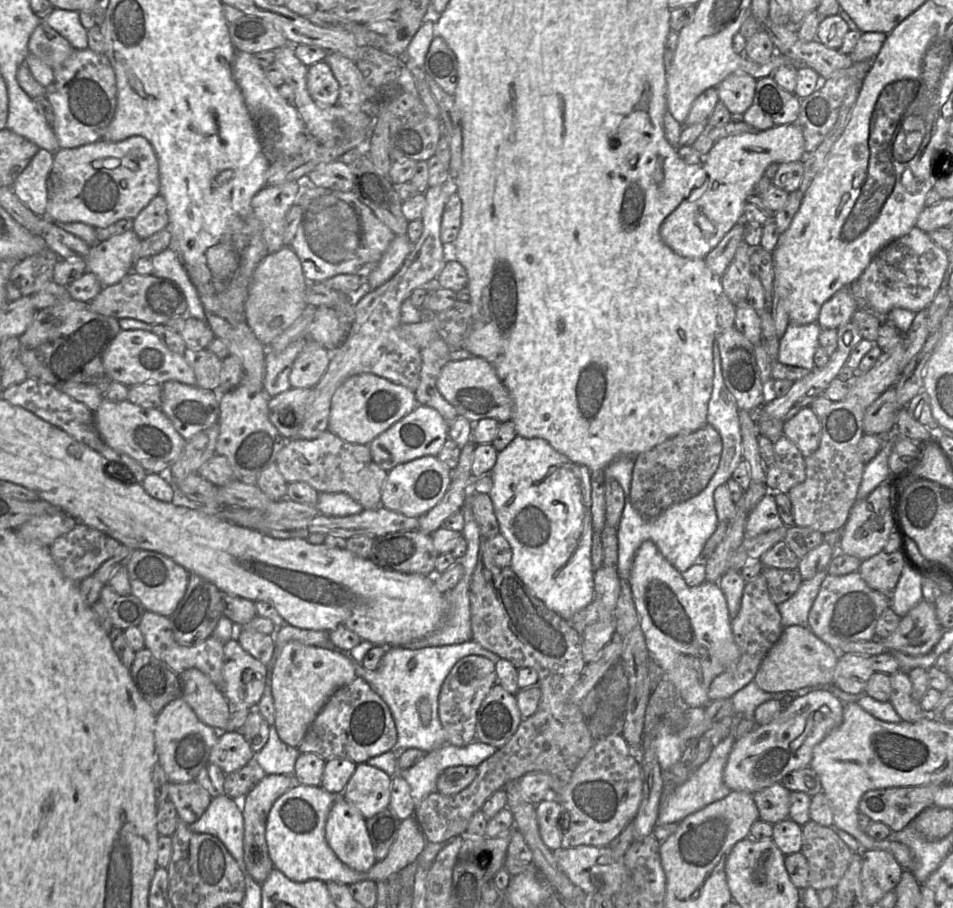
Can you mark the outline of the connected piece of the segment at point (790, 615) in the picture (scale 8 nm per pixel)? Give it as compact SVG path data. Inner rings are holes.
M826 569L809 580L802 580L793 596L777 605L784 628L793 625L809 628L808 614L827 574Z

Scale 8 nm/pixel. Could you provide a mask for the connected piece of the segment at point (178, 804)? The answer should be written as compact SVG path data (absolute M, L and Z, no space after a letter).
M193 781L181 784L170 783L168 800L174 804L179 821L190 825L205 813L212 797L196 781Z

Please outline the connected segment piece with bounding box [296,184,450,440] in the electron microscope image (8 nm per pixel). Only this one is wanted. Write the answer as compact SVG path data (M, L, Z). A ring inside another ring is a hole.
M450 184L429 187L424 195L426 205L422 216L423 232L421 237L412 245L412 249L403 265L390 280L375 290L362 291L361 294L357 294L355 319L351 325L351 329L342 344L331 353L330 362L322 378L311 388L311 396L305 412L304 421L296 438L310 440L328 430L332 397L336 389L354 375L371 373L385 378L394 384L404 386L413 392L417 389L420 382L422 366L421 353L420 349L410 345L398 333L399 326L402 324L401 306L405 299L410 298L413 290L423 287L428 291L432 291L435 287L439 287L434 282L445 264L443 244L440 239L440 227L446 201L450 195Z

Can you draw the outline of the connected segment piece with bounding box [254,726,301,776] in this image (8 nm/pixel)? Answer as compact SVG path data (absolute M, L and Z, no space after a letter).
M275 726L270 727L268 742L255 754L254 762L267 775L293 776L300 752L281 741Z

